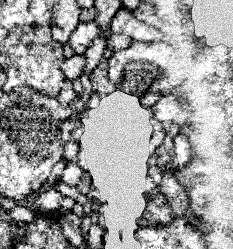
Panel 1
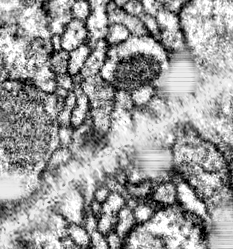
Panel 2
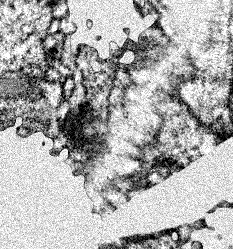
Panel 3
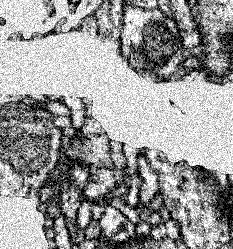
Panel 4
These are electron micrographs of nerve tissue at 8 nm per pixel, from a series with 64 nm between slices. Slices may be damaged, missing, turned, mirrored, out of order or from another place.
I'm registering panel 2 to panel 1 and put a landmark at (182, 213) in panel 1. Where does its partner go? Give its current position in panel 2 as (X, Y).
(186, 198)

